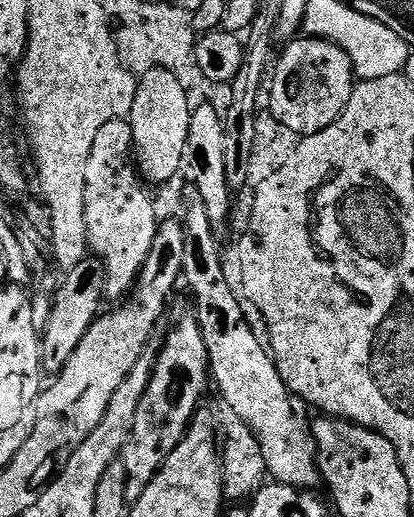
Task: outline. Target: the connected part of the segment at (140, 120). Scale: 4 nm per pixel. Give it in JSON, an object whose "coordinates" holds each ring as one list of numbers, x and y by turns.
{"coordinates":[[151,68,139,78,136,98,130,114,134,160,138,172,149,186,164,185,185,168,190,135,190,119,194,108,188,102,189,90,171,69]]}

